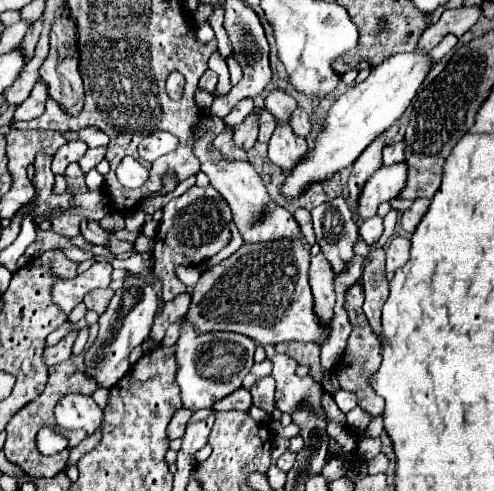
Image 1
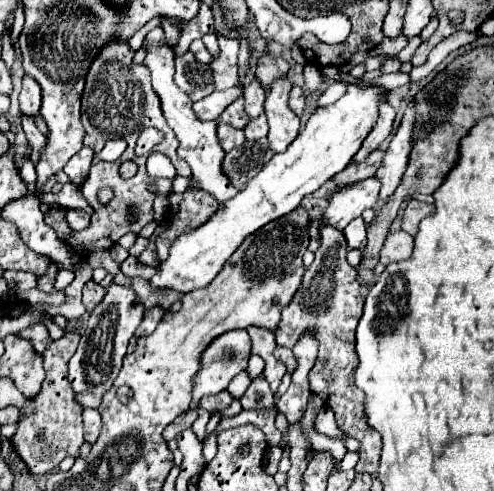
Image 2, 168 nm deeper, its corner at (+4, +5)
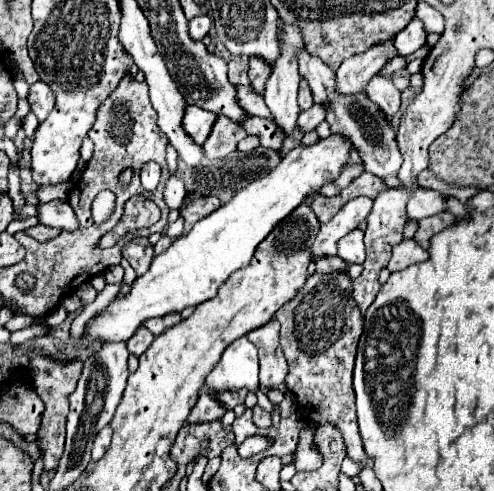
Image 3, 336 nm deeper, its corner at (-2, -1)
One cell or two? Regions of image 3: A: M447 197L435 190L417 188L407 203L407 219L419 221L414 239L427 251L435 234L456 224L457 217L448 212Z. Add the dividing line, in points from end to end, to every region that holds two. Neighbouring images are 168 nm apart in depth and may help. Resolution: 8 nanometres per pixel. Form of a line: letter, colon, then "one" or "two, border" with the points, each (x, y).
A: two, border (446, 211), (432, 215), (418, 220)

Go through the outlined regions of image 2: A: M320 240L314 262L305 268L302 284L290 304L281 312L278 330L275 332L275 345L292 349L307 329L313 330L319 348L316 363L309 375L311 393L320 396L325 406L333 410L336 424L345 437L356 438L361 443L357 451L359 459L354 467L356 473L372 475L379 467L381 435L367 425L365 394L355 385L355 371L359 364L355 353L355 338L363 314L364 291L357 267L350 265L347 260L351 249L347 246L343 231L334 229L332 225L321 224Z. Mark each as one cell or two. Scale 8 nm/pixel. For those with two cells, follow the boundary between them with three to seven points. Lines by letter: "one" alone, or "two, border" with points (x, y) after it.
A: one

